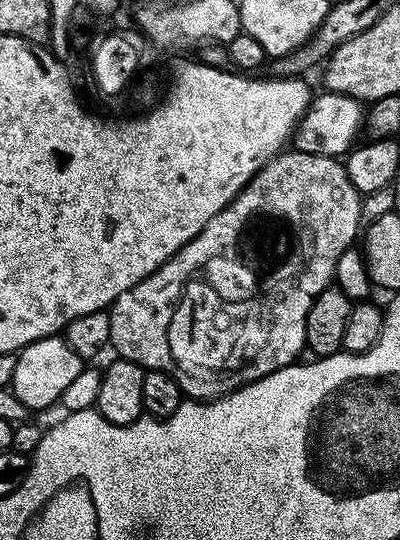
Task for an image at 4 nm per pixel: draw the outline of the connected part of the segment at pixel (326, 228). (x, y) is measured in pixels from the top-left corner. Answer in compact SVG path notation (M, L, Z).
M296 149L278 154L251 179L250 186L244 188L220 214L213 216L213 220L209 220L206 228L190 244L180 248L166 264L158 266L145 280L133 284L133 288L129 288L125 292L121 292L121 296L117 296L117 300L109 308L111 316L110 345L113 350L115 346L114 353L118 357L137 363L138 366L143 367L144 371L170 371L172 362L175 365L176 371L174 370L174 373L178 378L179 389L191 400L218 398L231 393L232 390L238 390L240 386L247 386L251 382L256 382L258 378L264 378L281 368L292 365L298 359L295 357L301 352L304 353L305 350L307 340L305 320L309 308L316 296L327 289L332 279L334 285L338 286L339 290L345 292L345 296L349 296L352 300L367 300L372 297L373 283L367 271L367 259L358 249L347 250L351 246L351 241L355 237L356 241L361 234L360 201L361 196L353 188L347 175L346 165L342 161L326 158L320 154L306 154Z

